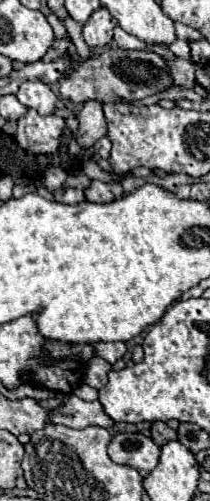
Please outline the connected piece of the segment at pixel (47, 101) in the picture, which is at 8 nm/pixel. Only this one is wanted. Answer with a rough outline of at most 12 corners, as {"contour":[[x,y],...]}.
{"contour":[[41,81],[19,85],[17,99],[41,115],[55,111],[57,95]]}

